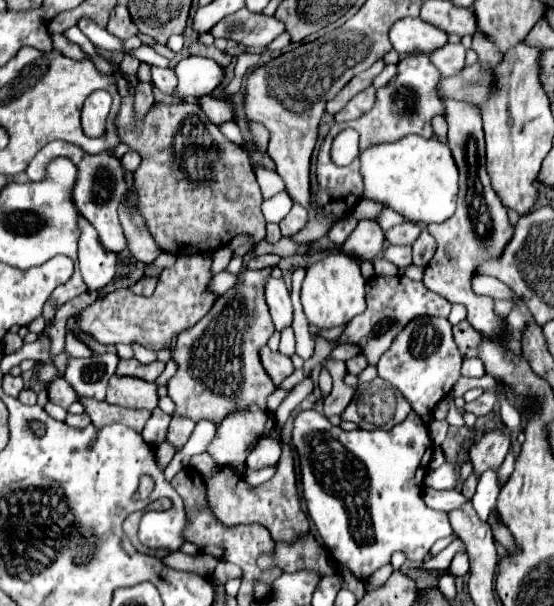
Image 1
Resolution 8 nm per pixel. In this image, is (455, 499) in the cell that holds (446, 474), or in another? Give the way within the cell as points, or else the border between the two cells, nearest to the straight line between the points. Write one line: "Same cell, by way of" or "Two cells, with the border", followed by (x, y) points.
Two cells, with the border (426, 486), (439, 491), (450, 491), (456, 489)

